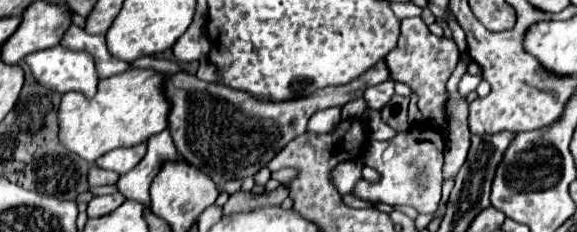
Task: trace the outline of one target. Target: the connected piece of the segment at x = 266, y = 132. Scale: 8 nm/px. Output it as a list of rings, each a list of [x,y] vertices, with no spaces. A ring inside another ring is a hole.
[[[379,61],[367,75],[343,85],[343,87],[327,87],[323,91],[315,91],[307,97],[287,99],[287,101],[271,101],[257,99],[251,93],[231,89],[219,83],[205,83],[195,75],[187,75],[185,71],[169,77],[165,85],[167,99],[171,101],[169,129],[175,139],[175,147],[183,159],[209,175],[215,185],[223,185],[231,179],[247,179],[255,175],[261,167],[265,167],[289,141],[307,131],[307,121],[315,111],[327,107],[343,107],[347,101],[357,99],[365,93],[367,87],[387,81],[387,65]]]

